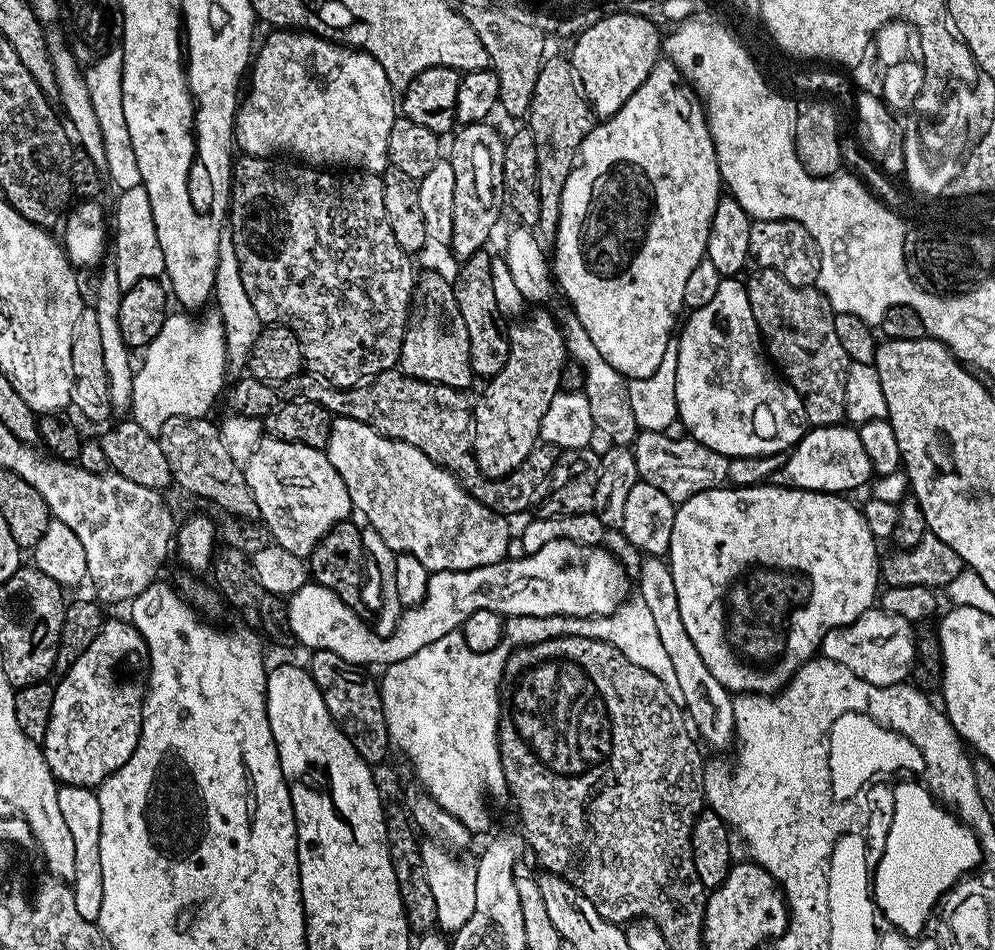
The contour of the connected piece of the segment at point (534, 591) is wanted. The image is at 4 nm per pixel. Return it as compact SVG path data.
M555 540L546 542L542 550L521 555L521 560L502 559L497 564L478 566L470 570L457 572L433 572L429 575L426 594L422 602L412 608L401 611L396 629L389 636L380 636L375 627L368 624L356 613L351 604L342 602L334 590L326 590L320 584L307 582L296 593L286 600L286 628L308 647L308 650L330 650L330 654L338 654L346 662L357 666L380 664L387 666L397 664L410 654L418 654L422 646L430 646L430 642L438 642L442 634L457 631L474 614L474 610L494 610L501 616L608 616L617 612L629 599L628 576L624 568L605 551L606 548L594 544L578 544L574 540Z

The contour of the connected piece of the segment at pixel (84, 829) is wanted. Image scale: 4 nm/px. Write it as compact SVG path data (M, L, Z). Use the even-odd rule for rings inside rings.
M69 784L57 787L58 811L70 829L74 841L74 878L70 887L74 894L74 906L82 918L96 922L102 914L102 806L100 797L93 789L79 788Z

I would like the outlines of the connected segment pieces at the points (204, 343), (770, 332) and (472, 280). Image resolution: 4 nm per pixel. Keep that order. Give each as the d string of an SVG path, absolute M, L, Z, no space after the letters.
M184 310L173 311L164 320L162 330L158 330L158 338L150 342L143 349L144 361L139 361L135 369L134 394L132 395L132 406L130 409L131 419L135 420L143 430L151 434L159 433L160 428L170 418L185 416L186 418L204 418L209 415L212 403L216 395L224 388L224 368L229 367L226 346L224 345L224 323L219 315L204 316L200 324L191 320L189 313Z
M769 268L751 274L753 276L746 280L750 310L754 310L754 322L758 322L760 338L771 363L796 391L798 398L802 398L811 427L841 423L846 416L844 407L850 361L834 331L834 313L828 299L819 288L799 288Z
M481 250L473 254L469 260L459 265L460 273L452 284L452 292L458 302L458 314L462 322L466 322L466 334L470 338L470 366L477 377L491 378L506 366L506 358L510 354L508 332L500 325L502 315L498 310L497 299L494 298L491 282L492 256Z

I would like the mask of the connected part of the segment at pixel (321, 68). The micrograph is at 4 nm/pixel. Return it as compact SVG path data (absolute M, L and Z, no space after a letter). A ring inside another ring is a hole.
M272 30L265 38L264 45L257 47L254 59L250 64L250 80L252 85L248 88L248 97L241 99L234 121L234 144L241 153L250 156L275 157L276 152L289 152L289 157L300 162L307 162L312 166L323 166L328 170L359 170L360 172L371 172L373 174L383 173L389 167L388 162L388 139L390 138L390 126L394 126L398 115L398 104L392 101L394 89L391 82L386 78L386 70L378 66L378 62L370 54L360 51L358 48L346 48L343 44L336 44L333 40L324 40L313 32L302 32L299 30Z

